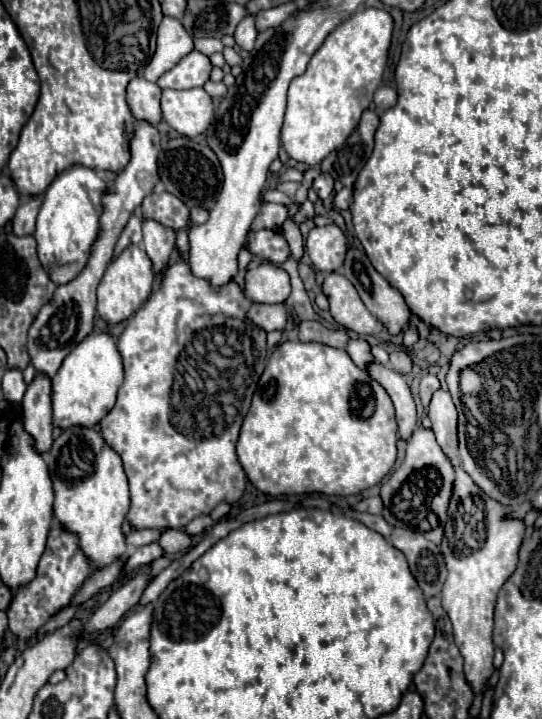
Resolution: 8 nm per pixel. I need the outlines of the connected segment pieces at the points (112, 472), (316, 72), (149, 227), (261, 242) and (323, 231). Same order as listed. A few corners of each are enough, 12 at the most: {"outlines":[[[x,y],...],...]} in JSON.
{"outlines":[[[64,429],[44,455],[54,515],[92,567],[126,553],[120,455]],[[356,11],[292,79],[282,145],[314,167],[382,81],[392,27]],[[144,219],[144,249],[162,273],[176,231]],[[280,231],[250,233],[246,245],[260,259],[284,263],[290,247]],[[336,225],[314,227],[306,253],[322,273],[342,267],[346,237]]]}

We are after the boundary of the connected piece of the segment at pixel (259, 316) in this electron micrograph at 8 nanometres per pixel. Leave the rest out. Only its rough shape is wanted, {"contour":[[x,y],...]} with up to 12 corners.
{"contour":[[254,303],[248,317],[264,331],[282,331],[288,321],[284,303]]}

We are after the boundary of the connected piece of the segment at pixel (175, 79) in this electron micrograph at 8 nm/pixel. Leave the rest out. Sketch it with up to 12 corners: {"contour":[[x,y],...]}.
{"contour":[[192,51],[158,79],[160,89],[202,87],[210,59]]}

